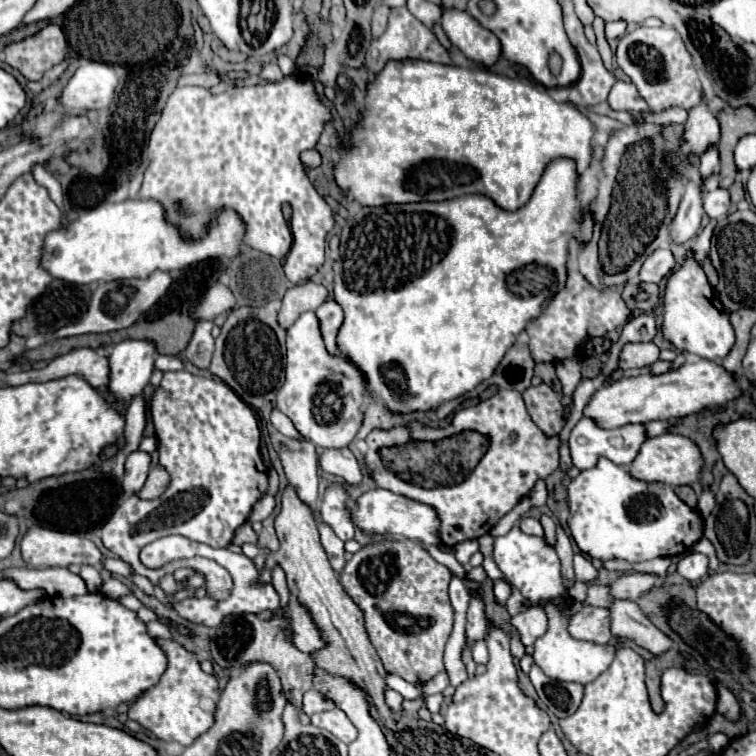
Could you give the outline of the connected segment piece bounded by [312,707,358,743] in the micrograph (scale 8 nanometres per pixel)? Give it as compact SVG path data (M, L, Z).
M334 707L330 711L324 711L324 713L314 713L312 723L320 729L330 731L332 735L336 735L344 743L352 743L358 737L358 729L354 729L352 721L338 707Z

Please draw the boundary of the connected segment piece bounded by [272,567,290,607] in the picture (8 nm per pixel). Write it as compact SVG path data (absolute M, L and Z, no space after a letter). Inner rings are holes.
M274 567L274 569L272 569L272 585L274 585L274 589L278 591L280 601L282 601L282 607L284 607L284 605L288 603L290 591L288 591L288 585L286 585L286 575L282 573L280 567Z

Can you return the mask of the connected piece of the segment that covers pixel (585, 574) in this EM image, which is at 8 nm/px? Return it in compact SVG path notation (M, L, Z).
M582 553L574 555L574 573L576 573L576 579L580 579L580 581L590 581L598 575L598 571L592 567L590 559L586 559Z

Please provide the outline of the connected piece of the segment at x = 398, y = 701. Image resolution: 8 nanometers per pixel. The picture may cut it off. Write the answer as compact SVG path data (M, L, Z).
M386 689L384 691L384 697L386 697L386 705L392 709L392 711L402 711L402 695L400 693L396 693L394 689Z

